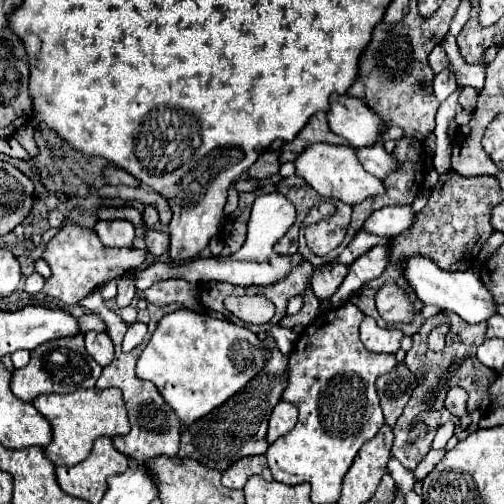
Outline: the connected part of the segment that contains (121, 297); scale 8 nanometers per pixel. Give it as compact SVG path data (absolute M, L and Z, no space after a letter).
M129 277L121 279L121 283L119 283L119 287L117 287L117 297L115 297L117 307L123 309L123 307L131 305L131 299L133 299L133 297L135 297L135 285L133 285L133 281L131 281Z

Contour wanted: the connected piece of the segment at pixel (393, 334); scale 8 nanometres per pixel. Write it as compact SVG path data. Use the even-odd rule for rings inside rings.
M365 317L361 323L361 341L373 353L395 353L401 339L401 329L381 329L373 317Z

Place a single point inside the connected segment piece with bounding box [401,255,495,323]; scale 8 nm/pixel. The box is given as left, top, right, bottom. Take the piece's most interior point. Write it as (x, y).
(462, 292)

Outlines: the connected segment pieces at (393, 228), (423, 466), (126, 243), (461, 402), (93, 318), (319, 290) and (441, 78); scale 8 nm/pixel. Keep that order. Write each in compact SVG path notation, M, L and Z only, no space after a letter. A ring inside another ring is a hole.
M405 205L405 207L383 207L383 209L375 211L363 223L363 231L391 239L391 237L403 233L405 229L409 229L413 219L415 219L415 215L413 215L409 205Z
M431 449L413 471L415 480L423 480L431 472L431 469L443 459L443 455L445 455L445 449L439 449L439 451Z
M97 221L93 227L95 233L99 235L101 243L107 247L131 247L133 237L135 237L135 227L131 221Z
M458 386L451 387L445 397L445 407L447 407L453 415L457 415L457 417L463 421L463 425L467 425L467 423L469 423L466 409L467 399L468 395L466 391Z
M85 313L85 315L81 315L77 321L79 321L79 327L83 329L83 333L87 333L87 331L91 331L91 329L105 329L103 321L101 321L95 313Z
M345 265L323 267L321 271L317 271L313 275L313 281L311 281L313 293L319 295L319 299L329 299L337 291L337 287L345 279L345 275L347 275L347 267Z
M445 69L439 75L435 75L433 87L435 87L435 97L439 101L445 101L451 93L455 93L457 91L457 83L455 83L455 75L451 73L451 69Z

